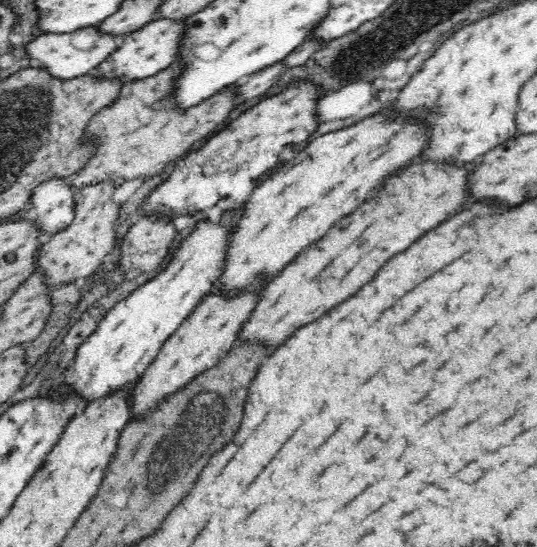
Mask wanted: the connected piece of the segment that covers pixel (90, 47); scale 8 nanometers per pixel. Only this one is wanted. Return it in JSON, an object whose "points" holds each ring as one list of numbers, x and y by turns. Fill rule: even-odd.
{"points":[[95,26,78,29,71,33,41,34,25,45,25,54,31,60,31,67,41,68,49,72,53,78,70,80,85,74,91,74,92,70,105,61,115,49,120,40,115,36,103,34]]}

